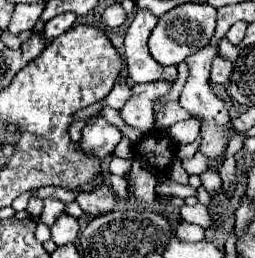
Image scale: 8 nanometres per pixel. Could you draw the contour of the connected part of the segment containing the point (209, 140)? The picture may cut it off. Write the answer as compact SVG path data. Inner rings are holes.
M207 45L205 49L193 53L193 55L187 59L189 79L187 79L187 83L185 83L185 87L183 87L183 93L181 93L181 97L179 97L179 105L201 119L201 147L199 147L199 153L203 153L203 155L207 157L209 171L219 173L219 169L221 169L219 159L225 157L227 145L229 145L229 141L237 135L237 131L231 127L231 117L229 117L229 113L227 113L223 101L213 93L211 83L209 83L209 67L211 67L211 61L213 61L215 55L217 55L217 51L215 51L211 45Z

